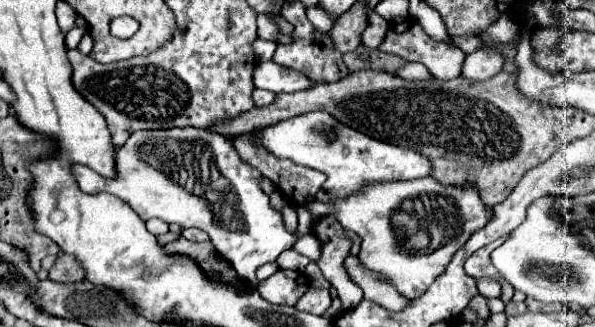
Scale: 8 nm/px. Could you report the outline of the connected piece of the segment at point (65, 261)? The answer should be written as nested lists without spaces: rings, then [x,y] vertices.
[[[62,253],[62,255],[58,255],[58,261],[50,269],[48,277],[58,283],[76,283],[76,281],[82,281],[84,275],[86,273],[74,255]]]

